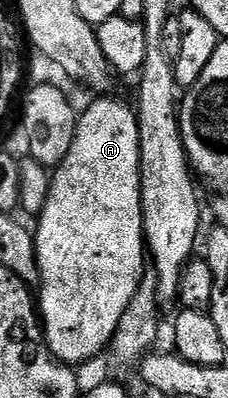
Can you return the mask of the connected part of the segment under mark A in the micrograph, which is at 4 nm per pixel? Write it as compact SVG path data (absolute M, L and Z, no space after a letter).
M102 96L99 102L94 102L86 111L81 111L78 114L78 127L74 133L74 139L72 140L72 148L68 152L68 156L64 159L52 174L50 180L50 195L41 214L37 215L36 222L38 222L38 230L34 234L34 247L38 253L38 275L40 277L40 283L42 282L42 298L40 294L40 322L44 327L44 337L46 339L46 344L49 353L53 357L57 358L59 362L63 364L75 364L74 362L86 362L89 358L94 358L98 353L105 351L109 347L110 342L113 340L113 334L116 332L117 325L120 324L120 318L124 316L125 309L128 308L129 304L132 302L133 297L136 296L138 285L140 285L142 280L143 271L146 270L148 266L148 247L144 241L144 235L142 233L142 173L140 172L140 132L138 131L138 115L133 109L130 110L122 102L117 102L116 99L110 98L114 96Z

